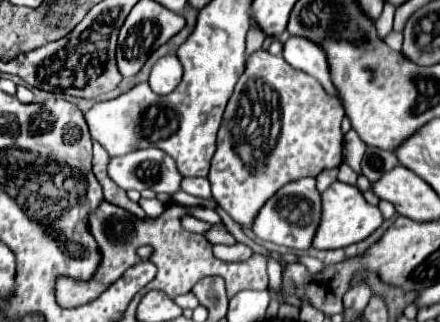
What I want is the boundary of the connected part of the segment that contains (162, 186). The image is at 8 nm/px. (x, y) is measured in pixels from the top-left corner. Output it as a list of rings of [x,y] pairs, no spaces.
[[[157,147],[113,157],[109,161],[107,173],[125,191],[151,189],[155,193],[167,193],[167,195],[173,195],[183,179],[173,159]]]

